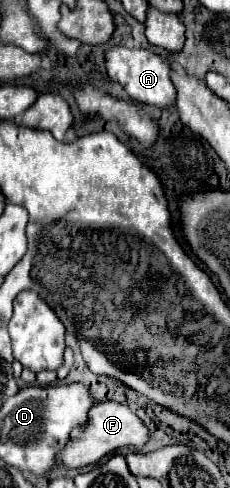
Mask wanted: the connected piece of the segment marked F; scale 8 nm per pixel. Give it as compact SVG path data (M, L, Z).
M115 401L95 403L95 407L91 407L87 427L77 429L75 433L71 433L71 443L67 445L67 451L63 451L63 455L59 455L59 463L65 463L65 467L81 469L81 467L99 463L101 457L115 451L117 447L141 449L147 441L149 441L147 425L127 405L115 403Z

